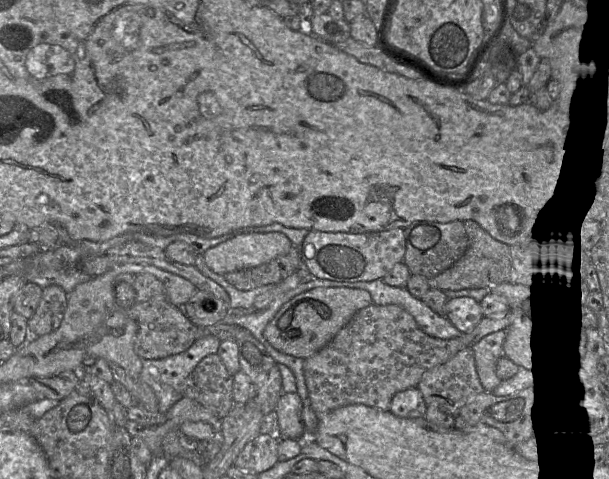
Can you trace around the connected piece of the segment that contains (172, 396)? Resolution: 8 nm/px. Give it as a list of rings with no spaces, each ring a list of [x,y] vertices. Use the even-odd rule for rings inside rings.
[[[205,335],[194,341],[184,352],[162,359],[143,359],[141,381],[151,387],[155,393],[159,412],[166,413],[182,398],[179,392],[180,384],[195,369],[198,363],[210,354],[217,354],[221,341],[212,336]],[[155,367],[159,371],[160,381],[154,379],[149,368]]]

